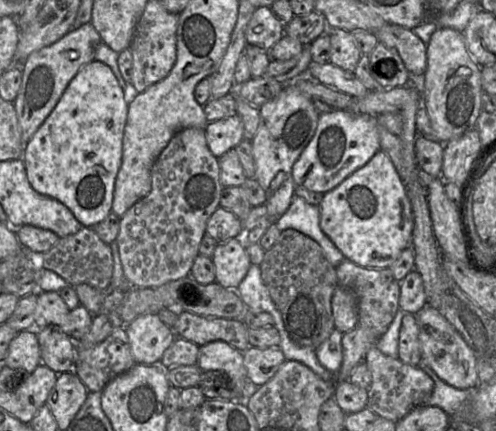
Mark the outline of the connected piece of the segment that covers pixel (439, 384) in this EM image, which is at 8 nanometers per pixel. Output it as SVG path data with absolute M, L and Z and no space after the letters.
M420 364L419 367L434 382L432 395L426 405L439 407L448 415L453 415L469 397L469 390L456 389L446 384L429 366Z

